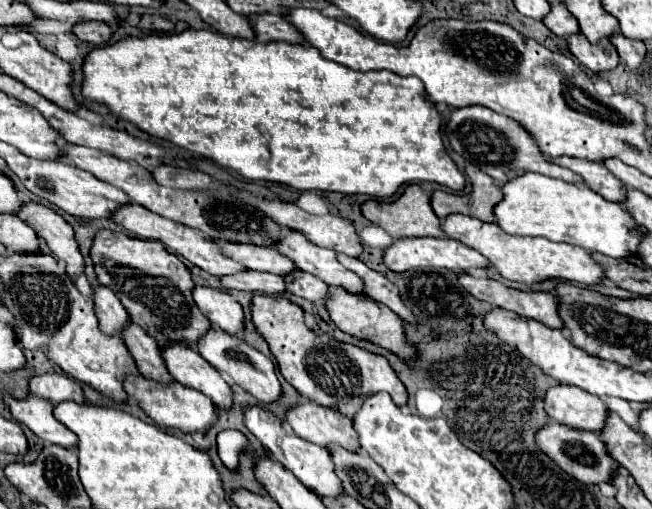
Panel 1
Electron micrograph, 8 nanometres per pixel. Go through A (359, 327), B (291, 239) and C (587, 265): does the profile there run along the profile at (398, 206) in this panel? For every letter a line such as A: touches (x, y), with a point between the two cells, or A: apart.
A: apart
B: apart
C: touches (441, 229)

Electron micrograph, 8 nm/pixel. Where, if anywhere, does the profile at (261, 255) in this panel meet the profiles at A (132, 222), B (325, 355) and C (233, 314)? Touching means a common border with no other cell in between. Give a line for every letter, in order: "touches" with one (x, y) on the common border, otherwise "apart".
A: touches (227, 255)
B: apart
C: apart

